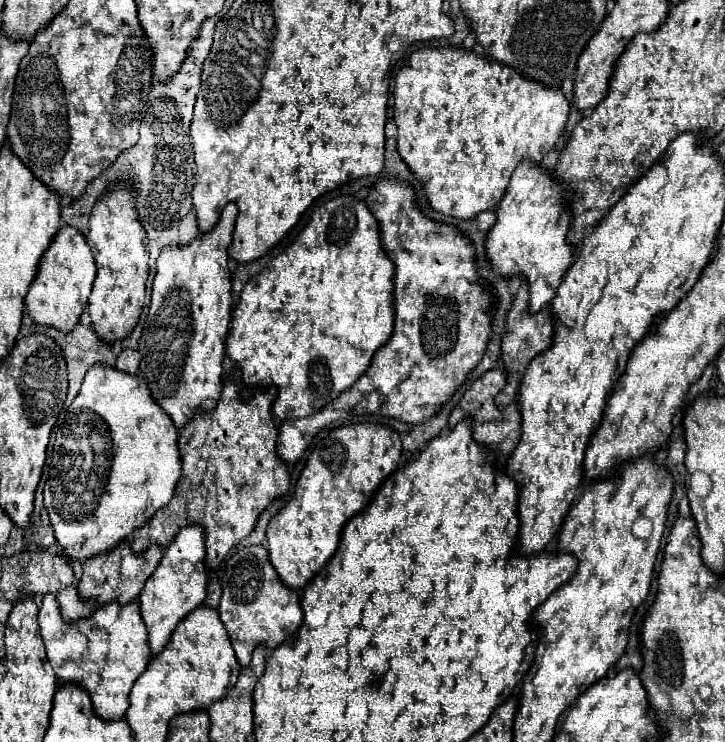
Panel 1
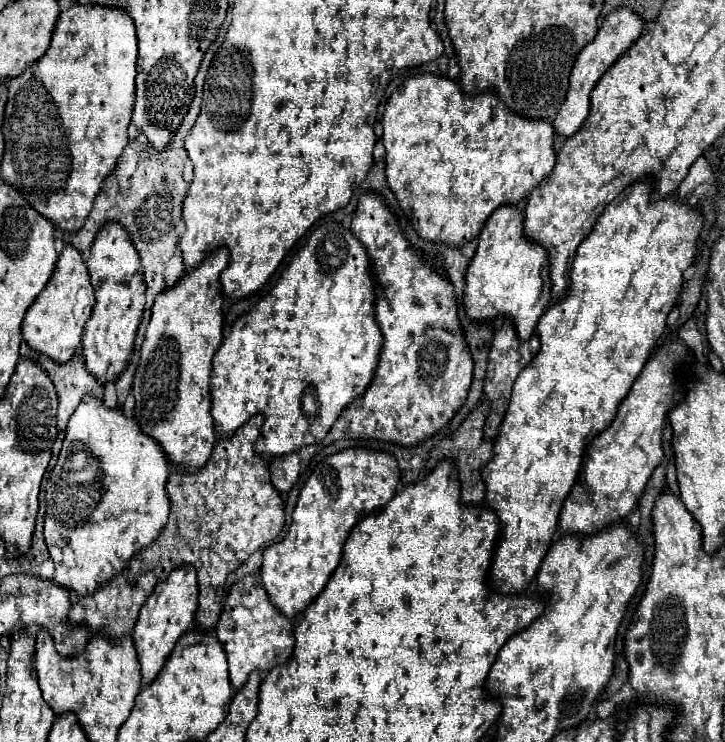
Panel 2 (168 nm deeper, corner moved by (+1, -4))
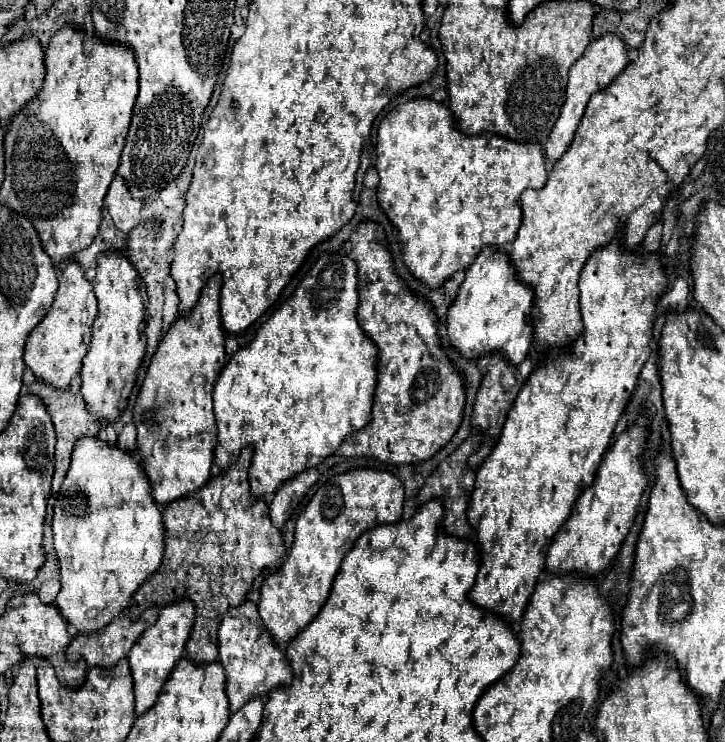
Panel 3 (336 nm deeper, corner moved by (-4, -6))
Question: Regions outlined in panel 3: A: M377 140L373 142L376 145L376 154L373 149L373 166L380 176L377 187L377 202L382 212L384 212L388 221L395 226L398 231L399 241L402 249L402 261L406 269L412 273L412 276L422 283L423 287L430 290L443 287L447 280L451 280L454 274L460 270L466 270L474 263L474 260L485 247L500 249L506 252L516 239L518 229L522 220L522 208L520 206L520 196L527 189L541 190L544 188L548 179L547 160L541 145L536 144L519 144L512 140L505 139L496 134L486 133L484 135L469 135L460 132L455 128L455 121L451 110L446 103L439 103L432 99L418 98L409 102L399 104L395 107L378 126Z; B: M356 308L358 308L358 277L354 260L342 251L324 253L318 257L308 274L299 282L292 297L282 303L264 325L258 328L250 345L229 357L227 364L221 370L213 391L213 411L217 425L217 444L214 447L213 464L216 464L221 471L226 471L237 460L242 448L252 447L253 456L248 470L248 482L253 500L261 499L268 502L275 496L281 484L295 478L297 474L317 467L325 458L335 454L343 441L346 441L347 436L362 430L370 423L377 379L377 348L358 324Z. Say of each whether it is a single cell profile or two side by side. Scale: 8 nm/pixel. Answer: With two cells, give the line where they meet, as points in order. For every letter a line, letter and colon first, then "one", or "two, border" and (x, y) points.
A: one
B: one

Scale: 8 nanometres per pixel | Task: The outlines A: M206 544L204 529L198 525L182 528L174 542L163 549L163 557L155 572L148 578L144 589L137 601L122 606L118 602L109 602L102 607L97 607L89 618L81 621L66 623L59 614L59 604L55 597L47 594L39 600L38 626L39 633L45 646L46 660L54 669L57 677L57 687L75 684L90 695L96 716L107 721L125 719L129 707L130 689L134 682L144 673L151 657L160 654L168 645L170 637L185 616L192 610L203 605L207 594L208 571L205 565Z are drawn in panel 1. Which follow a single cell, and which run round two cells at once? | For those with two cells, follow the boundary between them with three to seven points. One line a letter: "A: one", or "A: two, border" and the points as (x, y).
A: two, border (137, 601), (139, 614), (145, 626), (149, 654), (151, 656)

